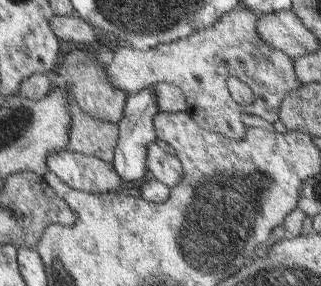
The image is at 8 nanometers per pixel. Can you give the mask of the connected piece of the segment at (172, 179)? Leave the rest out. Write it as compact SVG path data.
M154 142L146 150L145 165L155 180L170 189L182 180L183 169L179 159L161 150Z

